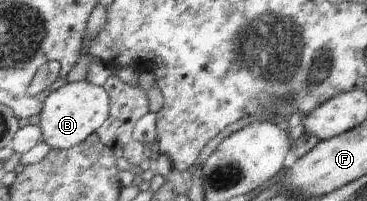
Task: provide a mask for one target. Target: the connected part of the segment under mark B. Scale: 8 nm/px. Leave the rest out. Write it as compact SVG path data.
M85 80L68 82L47 97L40 113L39 126L45 141L52 147L68 150L83 143L110 118L111 101L102 86Z

